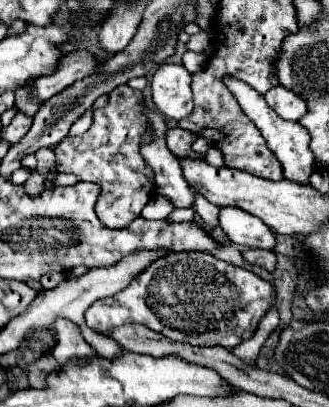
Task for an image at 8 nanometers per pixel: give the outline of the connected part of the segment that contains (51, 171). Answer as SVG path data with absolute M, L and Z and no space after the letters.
M43 147L35 153L37 157L37 173L45 179L53 179L57 173L57 157L53 155L51 147Z

